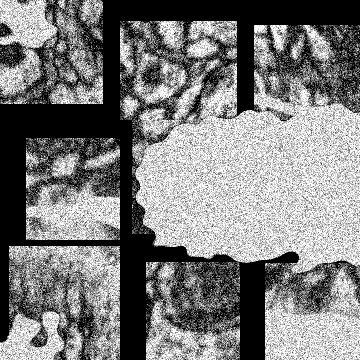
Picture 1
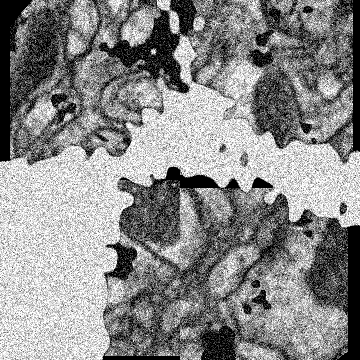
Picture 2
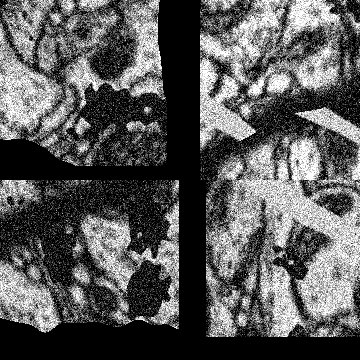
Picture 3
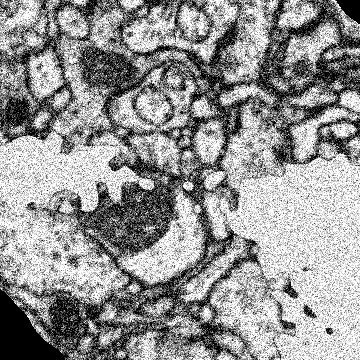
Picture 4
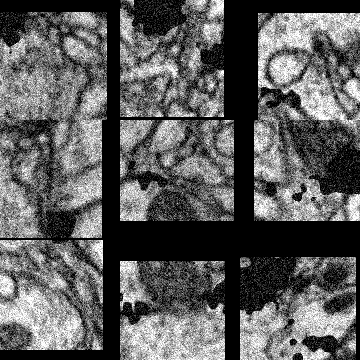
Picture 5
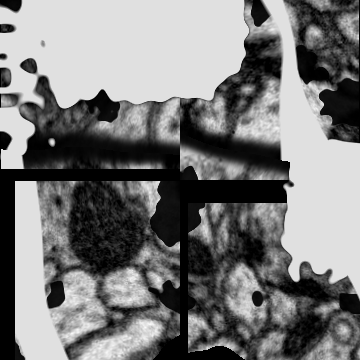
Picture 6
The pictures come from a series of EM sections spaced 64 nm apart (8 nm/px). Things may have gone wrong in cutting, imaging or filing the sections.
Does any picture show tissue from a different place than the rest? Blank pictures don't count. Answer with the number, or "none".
6

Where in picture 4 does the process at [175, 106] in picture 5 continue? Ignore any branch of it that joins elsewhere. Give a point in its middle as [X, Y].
[205, 108]

